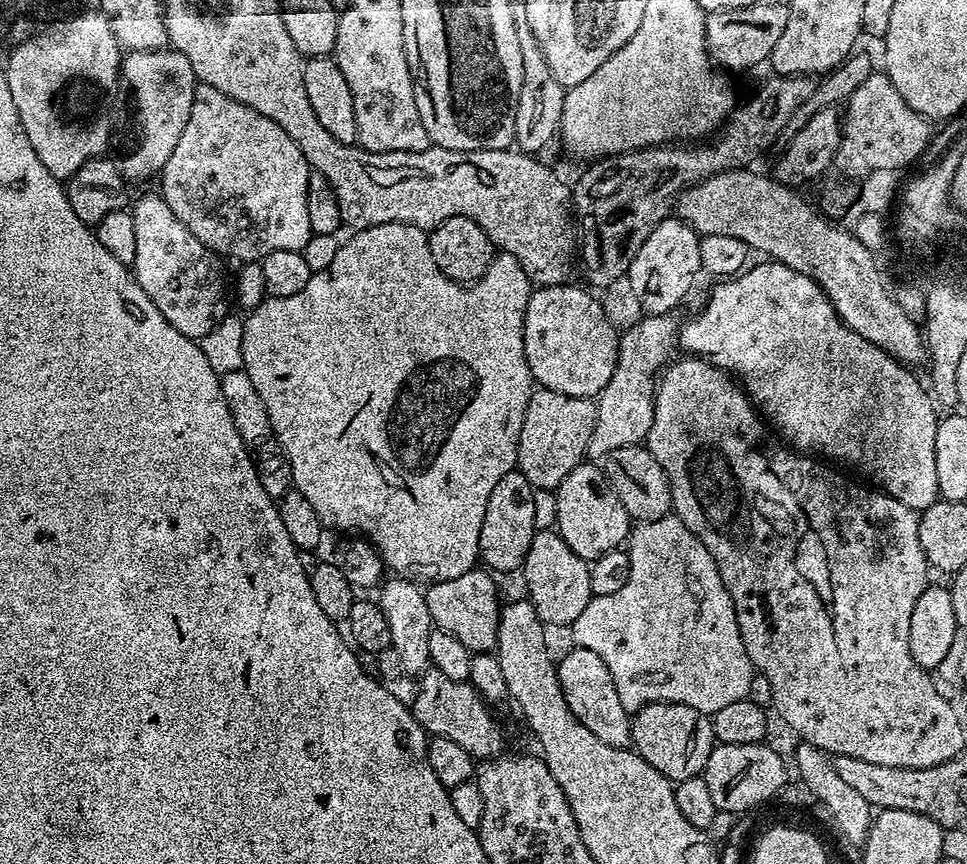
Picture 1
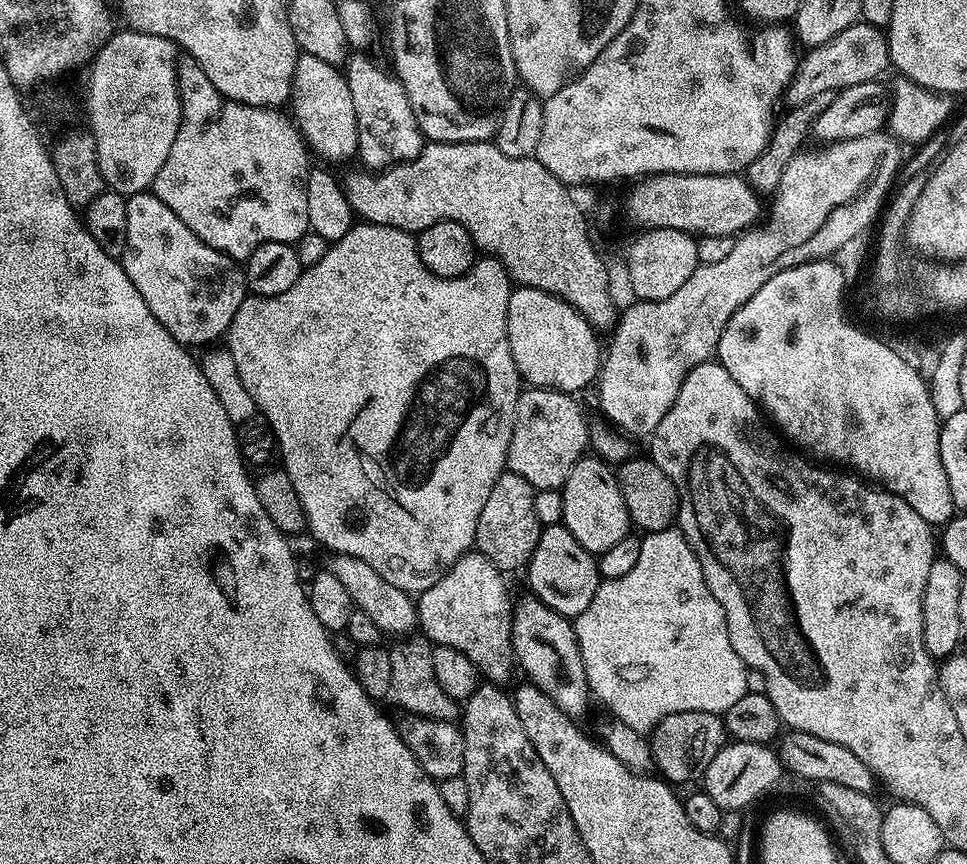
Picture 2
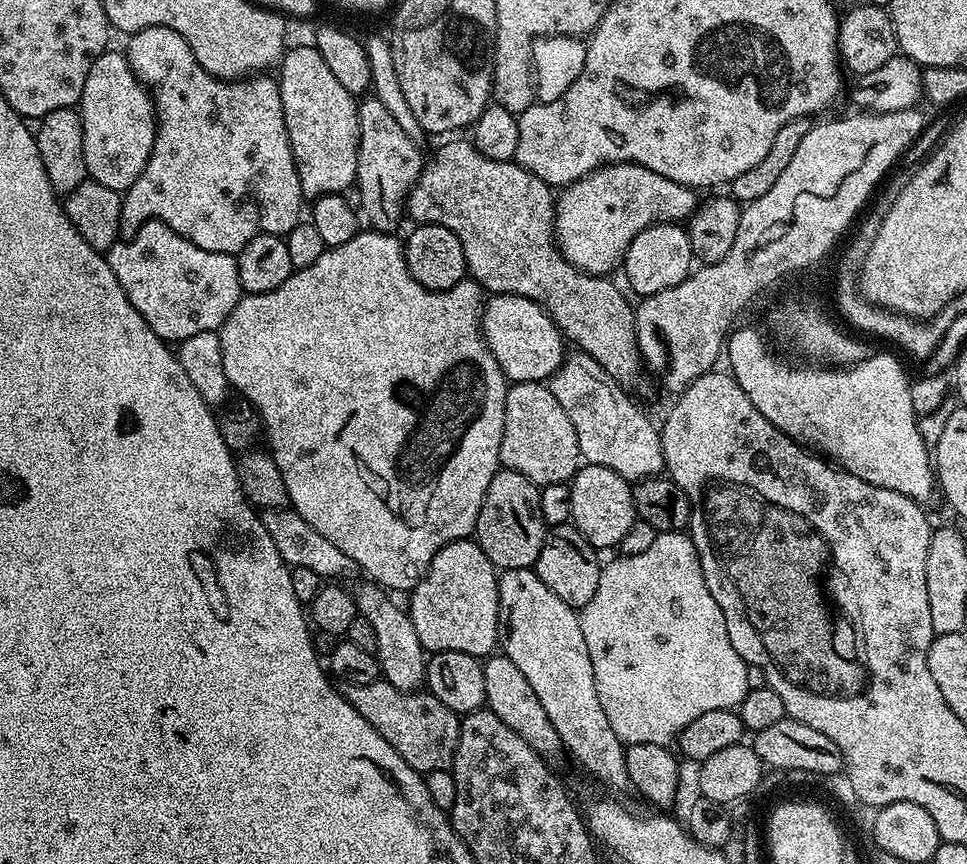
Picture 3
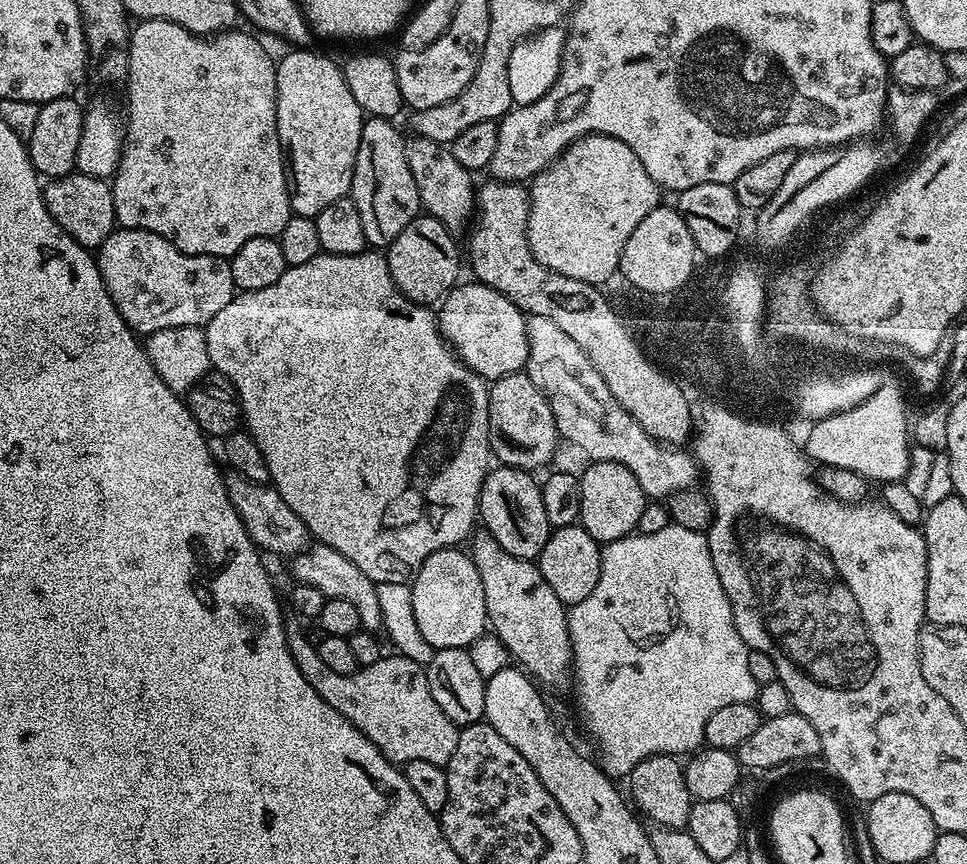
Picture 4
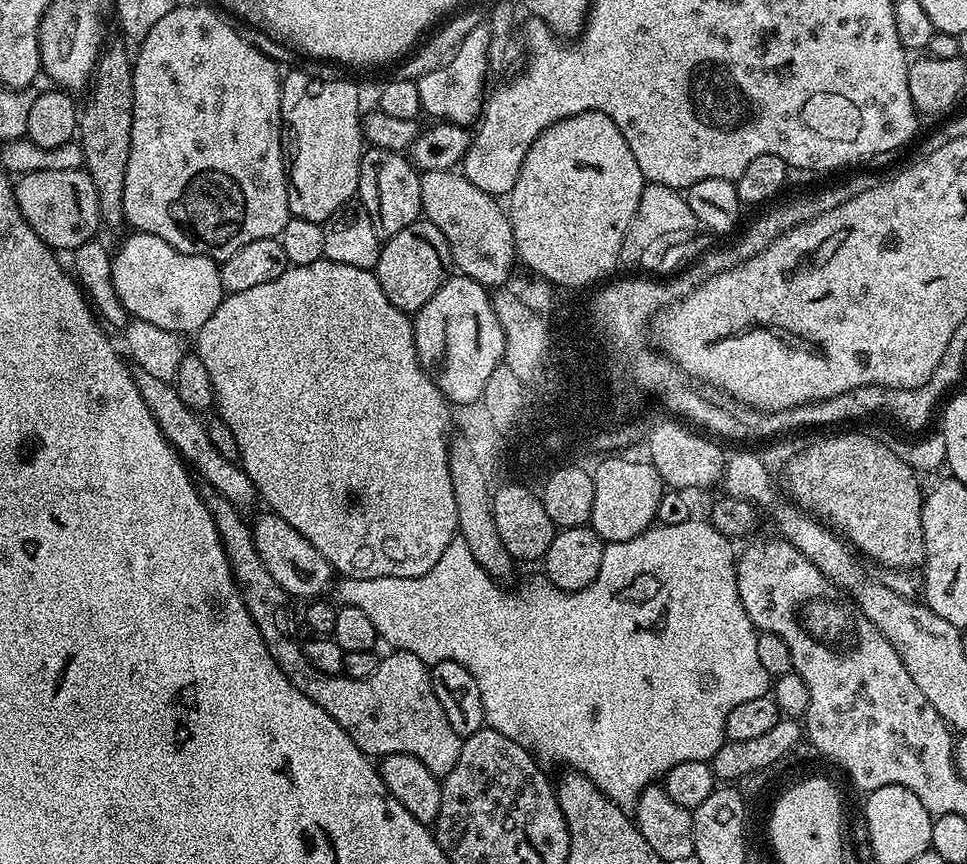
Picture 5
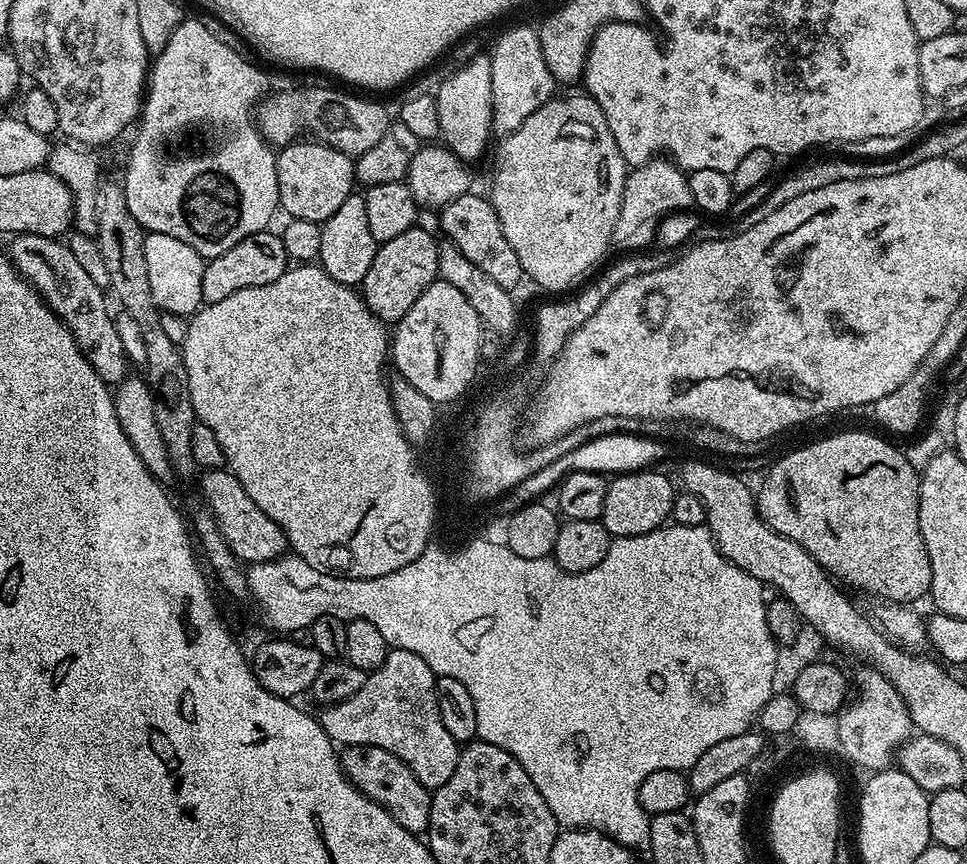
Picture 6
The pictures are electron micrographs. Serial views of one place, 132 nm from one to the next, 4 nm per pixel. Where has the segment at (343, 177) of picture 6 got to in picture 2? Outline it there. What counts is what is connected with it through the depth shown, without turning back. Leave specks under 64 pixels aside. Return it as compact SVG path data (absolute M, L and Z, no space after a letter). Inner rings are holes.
M307 54L296 57L290 97L291 119L304 137L313 157L348 160L357 155L358 126L354 118L354 98L350 98L348 77L337 65Z

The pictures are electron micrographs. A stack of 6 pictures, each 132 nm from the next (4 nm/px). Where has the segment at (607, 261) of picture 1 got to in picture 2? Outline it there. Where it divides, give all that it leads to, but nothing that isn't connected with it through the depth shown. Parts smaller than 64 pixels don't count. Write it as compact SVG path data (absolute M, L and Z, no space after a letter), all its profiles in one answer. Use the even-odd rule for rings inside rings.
M857 22L846 26L846 30L830 38L830 42L803 53L796 73L788 84L786 100L789 105L793 105L806 102L823 92L835 94L844 88L883 77L883 72L889 71L889 68L887 35L877 25Z

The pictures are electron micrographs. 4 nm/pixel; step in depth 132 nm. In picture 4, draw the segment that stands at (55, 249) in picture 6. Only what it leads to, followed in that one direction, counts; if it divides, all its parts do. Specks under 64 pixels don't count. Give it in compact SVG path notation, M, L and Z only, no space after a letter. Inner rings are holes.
M239 474L224 476L224 485L230 494L230 502L234 502L234 510L238 510L238 518L242 518L242 526L246 526L248 537L253 540L261 553L273 552L276 556L291 558L299 552L305 552L310 546L310 533L307 526L282 502L282 494L267 483L256 484Z

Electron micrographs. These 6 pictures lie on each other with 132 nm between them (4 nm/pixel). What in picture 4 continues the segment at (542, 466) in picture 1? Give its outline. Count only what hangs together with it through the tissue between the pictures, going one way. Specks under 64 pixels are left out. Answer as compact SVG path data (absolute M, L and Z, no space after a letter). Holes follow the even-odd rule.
M523 371L515 372L509 376L495 381L490 388L490 448L501 465L509 468L523 468L525 470L537 470L543 464L552 460L552 451L556 448L558 433L552 408L548 404L543 392L539 392L534 382Z

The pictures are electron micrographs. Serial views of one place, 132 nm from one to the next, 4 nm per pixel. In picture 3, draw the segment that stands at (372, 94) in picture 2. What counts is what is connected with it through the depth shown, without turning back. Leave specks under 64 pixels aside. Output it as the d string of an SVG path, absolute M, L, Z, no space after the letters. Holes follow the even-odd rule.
M375 98L361 99L358 104L358 130L360 149L358 150L358 170L355 187L360 188L360 204L363 215L373 229L378 232L395 233L400 219L405 219L408 191L416 185L416 179L424 171L425 157L420 157L421 145L398 126L394 114L382 106Z

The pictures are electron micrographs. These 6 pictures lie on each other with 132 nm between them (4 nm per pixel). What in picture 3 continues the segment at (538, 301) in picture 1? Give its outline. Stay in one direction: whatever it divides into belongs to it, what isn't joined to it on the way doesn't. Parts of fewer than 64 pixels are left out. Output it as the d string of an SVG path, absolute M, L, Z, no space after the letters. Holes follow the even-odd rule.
M489 295L482 308L482 331L505 377L518 384L547 381L566 355L566 337L560 327L540 305L521 296Z

